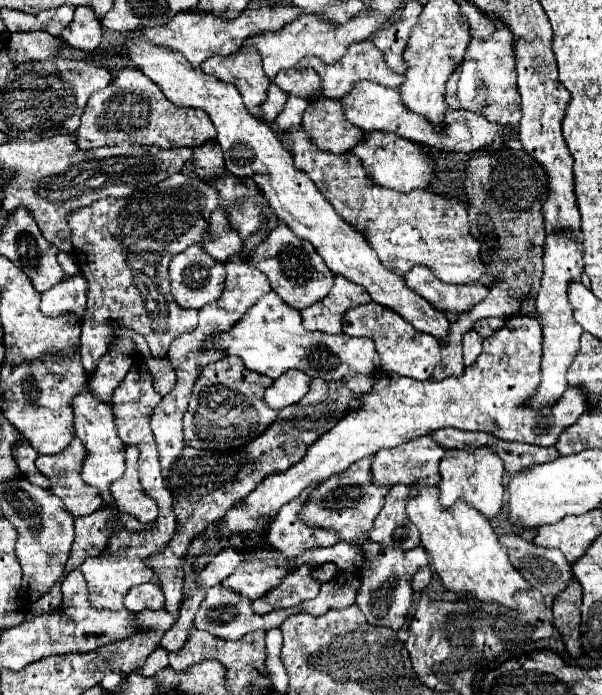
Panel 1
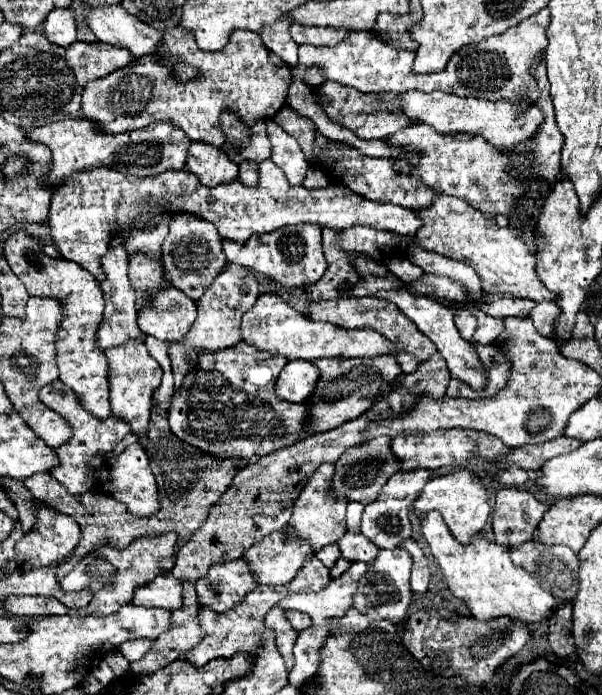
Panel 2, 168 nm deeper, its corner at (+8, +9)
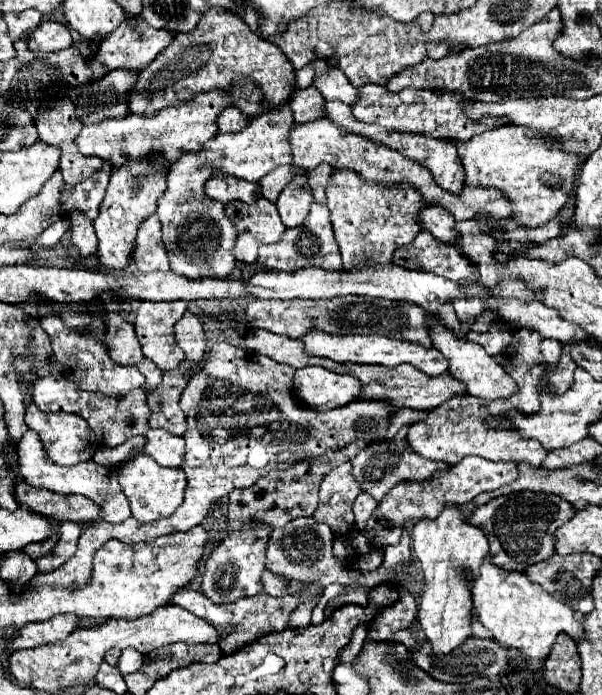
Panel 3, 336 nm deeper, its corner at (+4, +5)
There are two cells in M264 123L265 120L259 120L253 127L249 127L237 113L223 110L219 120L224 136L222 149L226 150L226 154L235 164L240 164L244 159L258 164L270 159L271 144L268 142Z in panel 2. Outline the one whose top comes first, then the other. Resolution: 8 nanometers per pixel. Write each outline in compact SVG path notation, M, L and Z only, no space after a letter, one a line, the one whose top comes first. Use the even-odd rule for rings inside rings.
M223 110L219 120L220 130L223 132L224 150L243 150L250 146L252 127L240 119L237 113Z
M265 120L255 122L252 127L252 138L250 146L244 147L243 150L226 150L226 154L232 159L235 164L240 164L244 159L254 162L263 162L265 159L270 159L271 144L268 142Z

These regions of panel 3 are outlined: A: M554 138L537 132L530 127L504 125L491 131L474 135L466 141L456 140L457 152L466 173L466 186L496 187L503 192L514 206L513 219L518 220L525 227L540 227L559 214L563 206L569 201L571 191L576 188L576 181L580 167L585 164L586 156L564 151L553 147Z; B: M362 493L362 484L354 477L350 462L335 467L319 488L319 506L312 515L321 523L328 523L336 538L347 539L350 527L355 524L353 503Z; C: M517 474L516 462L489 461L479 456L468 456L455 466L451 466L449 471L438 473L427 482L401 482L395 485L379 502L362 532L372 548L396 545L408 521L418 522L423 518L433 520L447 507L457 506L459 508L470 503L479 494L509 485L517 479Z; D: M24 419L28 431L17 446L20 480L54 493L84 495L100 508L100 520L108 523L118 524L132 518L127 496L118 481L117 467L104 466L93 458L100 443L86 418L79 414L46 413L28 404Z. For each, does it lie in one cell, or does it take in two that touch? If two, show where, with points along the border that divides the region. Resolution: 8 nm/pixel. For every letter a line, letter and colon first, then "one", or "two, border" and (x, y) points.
A: one
B: one
C: one
D: two, border (28, 429), (30, 428), (35, 432), (45, 452), (58, 464), (69, 466), (92, 458)

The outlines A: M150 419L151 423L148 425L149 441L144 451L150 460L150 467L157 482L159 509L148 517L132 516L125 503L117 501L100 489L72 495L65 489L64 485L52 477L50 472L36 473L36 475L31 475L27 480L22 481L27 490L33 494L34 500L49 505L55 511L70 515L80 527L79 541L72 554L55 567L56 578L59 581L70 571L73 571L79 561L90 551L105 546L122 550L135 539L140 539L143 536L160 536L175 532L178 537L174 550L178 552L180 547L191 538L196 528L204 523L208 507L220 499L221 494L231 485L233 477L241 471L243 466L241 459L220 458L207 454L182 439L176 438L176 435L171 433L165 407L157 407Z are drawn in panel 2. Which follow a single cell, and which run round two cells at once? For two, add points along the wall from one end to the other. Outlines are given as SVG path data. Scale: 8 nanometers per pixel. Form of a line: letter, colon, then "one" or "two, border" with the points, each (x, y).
A: one

